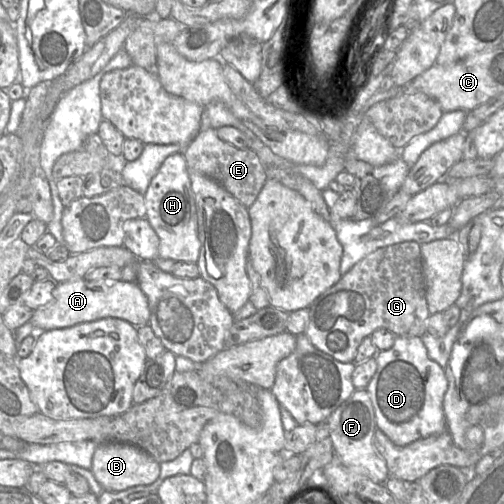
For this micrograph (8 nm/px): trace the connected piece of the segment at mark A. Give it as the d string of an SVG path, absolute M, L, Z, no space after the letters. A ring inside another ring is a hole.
M83 278L57 283L50 304L33 311L31 323L43 331L71 327L102 318L120 318L140 327L149 323L148 299L136 282L122 280L94 280Z

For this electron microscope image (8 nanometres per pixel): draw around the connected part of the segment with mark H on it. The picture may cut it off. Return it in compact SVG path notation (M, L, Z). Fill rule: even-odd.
M182 153L168 156L152 178L144 194L145 218L159 237L158 257L197 263L201 242L198 237L197 211L191 188L189 168Z

